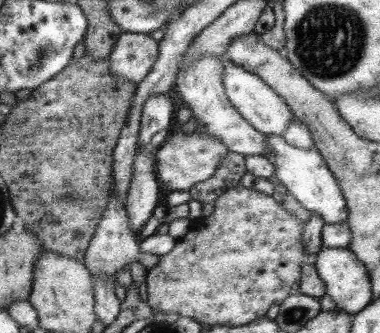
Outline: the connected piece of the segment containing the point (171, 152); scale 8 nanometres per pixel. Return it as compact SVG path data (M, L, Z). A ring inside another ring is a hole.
M173 123L164 141L156 148L154 153L156 182L158 182L158 186L160 183L160 185L168 187L170 191L188 191L194 184L208 180L210 176L214 175L218 167L221 167L222 159L225 159L226 155L230 153L228 147L222 141L216 141L214 137L208 137L206 133L198 133L198 131L183 133L180 131L181 126Z

